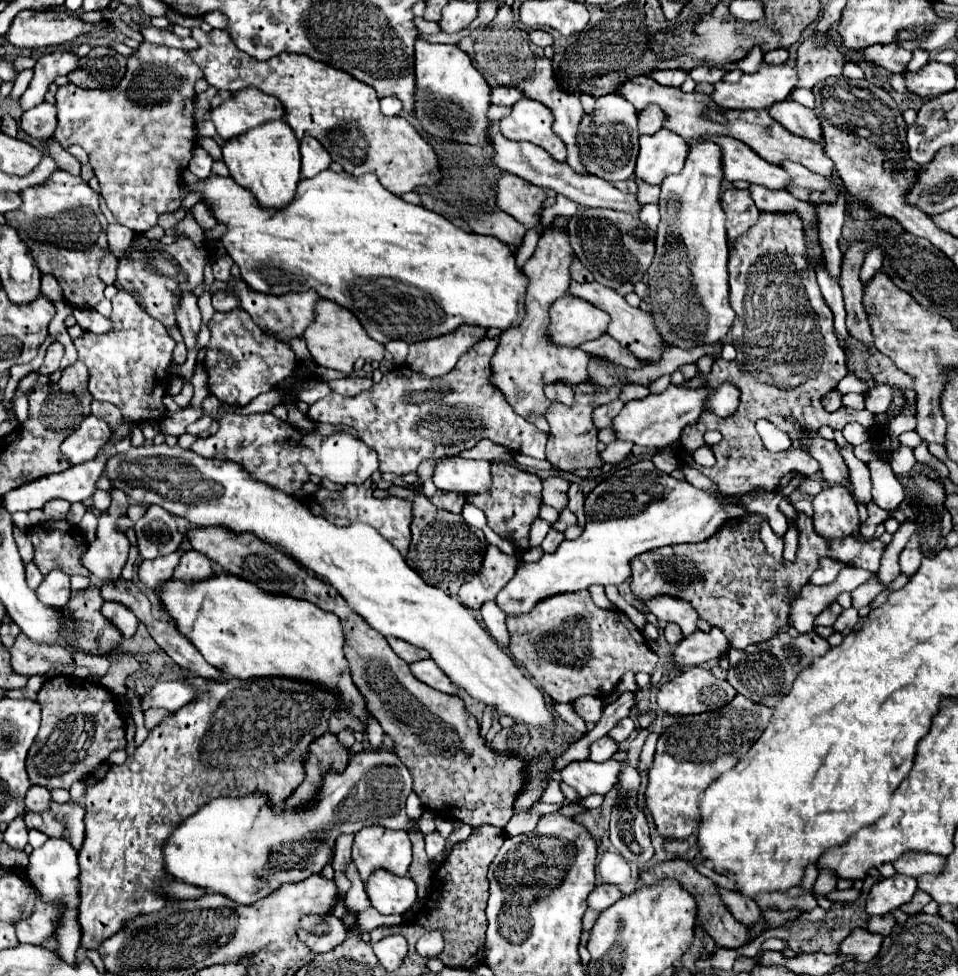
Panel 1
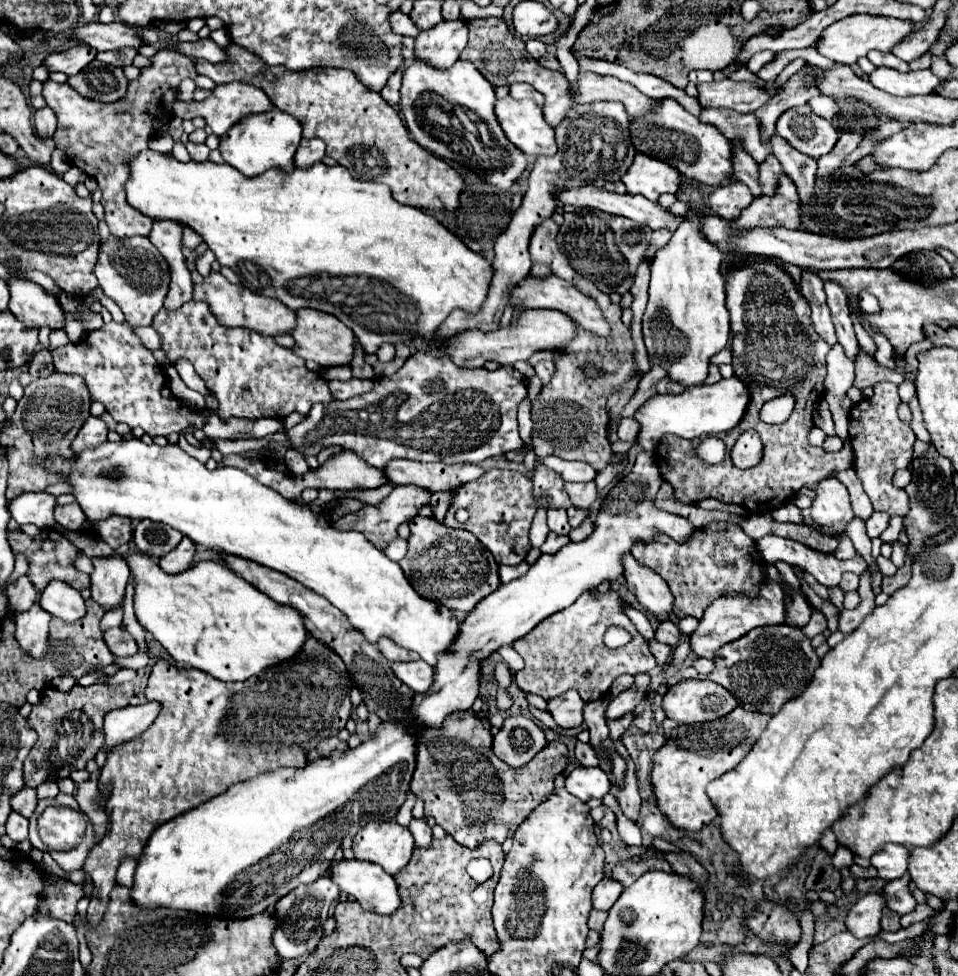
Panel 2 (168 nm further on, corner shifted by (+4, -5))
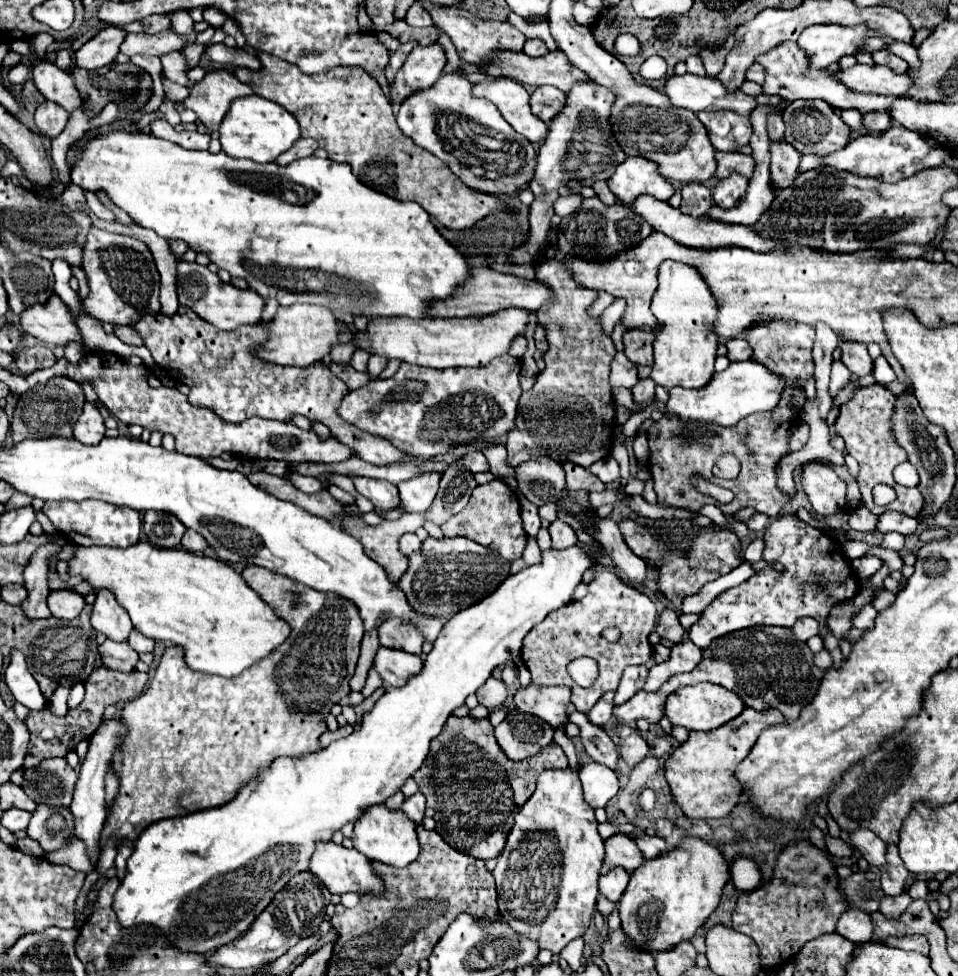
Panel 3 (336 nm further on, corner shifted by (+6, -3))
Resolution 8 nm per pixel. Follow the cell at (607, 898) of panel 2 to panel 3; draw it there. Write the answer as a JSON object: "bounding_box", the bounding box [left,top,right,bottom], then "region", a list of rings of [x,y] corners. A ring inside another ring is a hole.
{"bounding_box":[598,868,630,902],"region":[[[614,868],[610,870],[608,874],[602,874],[598,878],[598,888],[600,888],[600,894],[606,896],[610,902],[618,902],[626,884],[628,884],[630,876],[626,874],[624,868]]]}

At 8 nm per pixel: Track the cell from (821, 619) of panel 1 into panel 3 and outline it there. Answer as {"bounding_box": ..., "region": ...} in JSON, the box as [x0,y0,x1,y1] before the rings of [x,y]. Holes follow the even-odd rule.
{"bounding_box":[792,618,820,642],"region":[[[800,618],[794,626],[792,626],[792,632],[794,636],[800,640],[800,642],[806,642],[808,638],[816,636],[820,632],[820,624],[814,620],[814,618]]]}

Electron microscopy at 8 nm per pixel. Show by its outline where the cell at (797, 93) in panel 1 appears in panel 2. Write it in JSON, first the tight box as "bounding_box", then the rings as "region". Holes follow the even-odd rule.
{"bounding_box":[808,96,842,120],"region":[[[816,96],[808,102],[814,112],[818,112],[818,116],[824,116],[826,120],[838,120],[842,116],[842,110],[838,108],[838,104],[826,96]]]}

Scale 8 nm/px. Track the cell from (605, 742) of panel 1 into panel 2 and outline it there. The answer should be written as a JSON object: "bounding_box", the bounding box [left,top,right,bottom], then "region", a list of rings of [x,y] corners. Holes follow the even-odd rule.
{"bounding_box":[584,698,610,746],"region":[[[600,698],[584,706],[584,724],[588,726],[592,746],[598,746],[604,738],[608,738],[608,726],[604,716],[608,704],[610,704],[610,698]]]}

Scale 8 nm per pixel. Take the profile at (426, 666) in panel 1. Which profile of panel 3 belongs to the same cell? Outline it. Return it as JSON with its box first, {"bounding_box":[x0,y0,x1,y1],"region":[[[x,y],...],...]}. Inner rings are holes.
{"bounding_box":[374,646,422,688],"region":[[[380,646],[374,666],[386,686],[390,684],[390,686],[398,688],[398,686],[404,686],[408,682],[408,678],[416,676],[422,670],[422,660],[420,660],[420,656]]]}

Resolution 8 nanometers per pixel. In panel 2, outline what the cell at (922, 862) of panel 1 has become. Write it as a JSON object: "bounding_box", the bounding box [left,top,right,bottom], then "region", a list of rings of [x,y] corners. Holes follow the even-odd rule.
{"bounding_box":[872,844,908,880],"region":[[[884,844],[872,856],[872,866],[878,870],[878,876],[884,880],[896,880],[906,872],[908,850],[900,844]]]}

